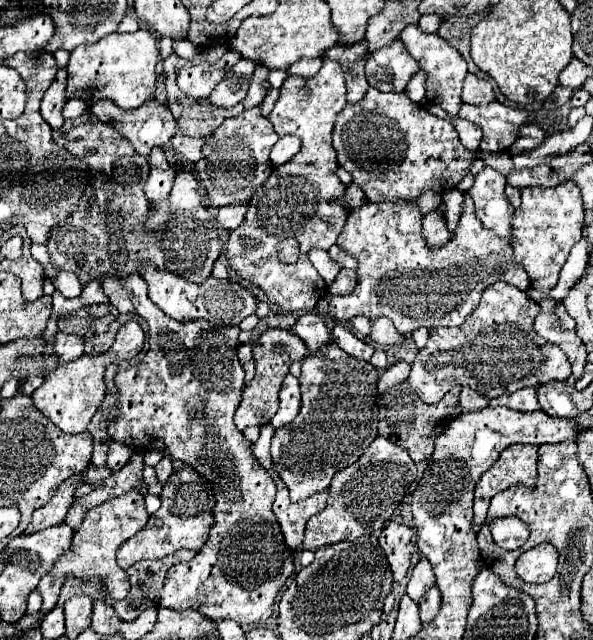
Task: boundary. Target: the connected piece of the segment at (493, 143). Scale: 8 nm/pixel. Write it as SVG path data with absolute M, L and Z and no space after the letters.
M491 102L487 106L471 106L463 104L459 118L477 124L483 130L481 150L485 152L505 152L517 140L519 128L531 120L527 110L503 106L499 102Z

